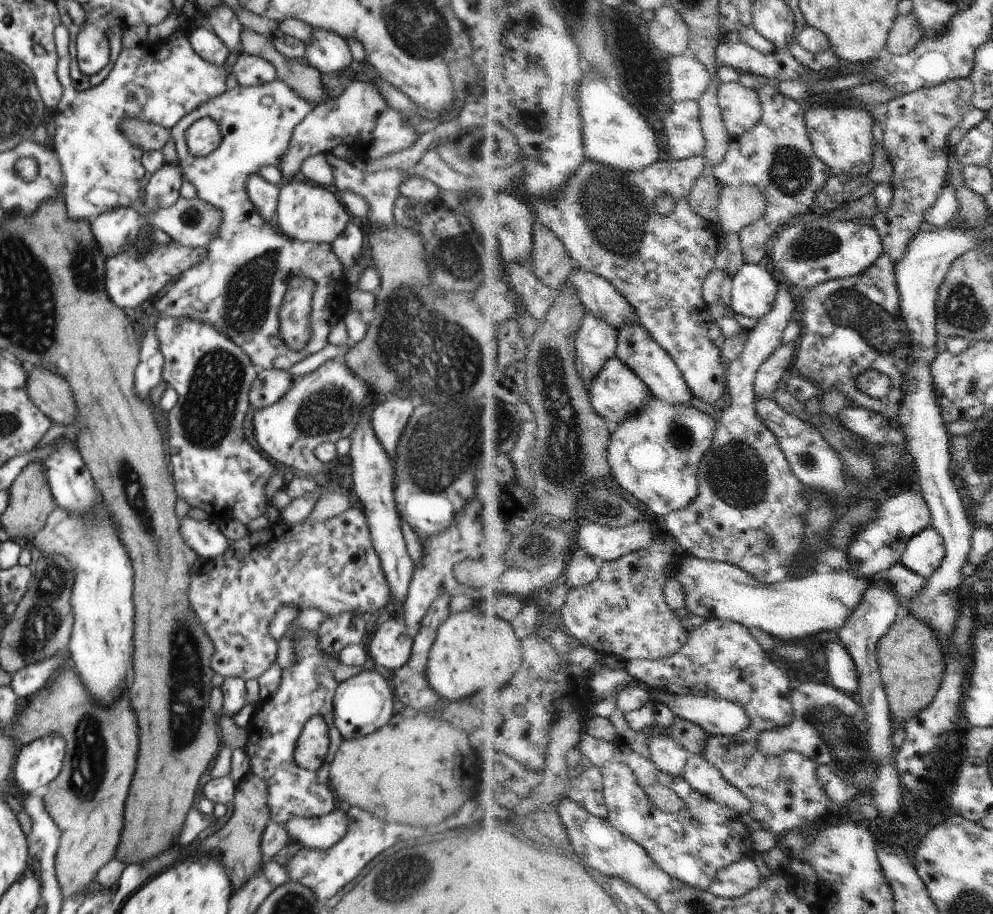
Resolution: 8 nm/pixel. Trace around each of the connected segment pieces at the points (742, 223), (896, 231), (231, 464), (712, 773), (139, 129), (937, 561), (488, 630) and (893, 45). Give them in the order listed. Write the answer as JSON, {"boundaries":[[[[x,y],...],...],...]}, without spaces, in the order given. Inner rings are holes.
{"boundaries":[[[[752,184],[727,186],[722,192],[720,214],[726,234],[740,233],[768,214],[768,194]]],[[[959,78],[932,86],[928,89],[918,90],[912,94],[898,97],[889,102],[888,124],[884,130],[884,152],[888,153],[888,160],[893,165],[892,183],[895,185],[895,199],[886,214],[878,214],[873,222],[877,225],[884,237],[883,254],[892,254],[897,262],[904,262],[908,258],[908,250],[912,242],[920,238],[920,232],[930,228],[926,219],[926,211],[934,206],[938,196],[950,181],[950,157],[953,154],[949,146],[950,133],[963,121],[968,110],[973,107],[972,98],[975,86],[970,78]]],[[[160,318],[156,322],[156,338],[164,355],[163,382],[178,393],[178,402],[168,411],[168,448],[176,494],[192,508],[200,508],[200,502],[224,504],[226,512],[230,512],[233,519],[248,525],[254,518],[266,514],[269,504],[264,486],[268,486],[268,480],[277,472],[246,440],[242,427],[244,416],[250,408],[250,388],[259,369],[242,348],[218,332],[218,328],[212,324],[192,322],[190,318]]],[[[701,753],[690,758],[690,762],[686,766],[685,777],[688,782],[692,783],[692,786],[695,786],[702,794],[706,794],[708,798],[712,798],[714,802],[730,806],[750,819],[752,799],[730,782],[721,768],[708,762]]],[[[134,118],[122,122],[120,130],[132,144],[140,146],[142,152],[161,151],[171,135],[169,129],[160,124],[148,124]]],[[[928,527],[910,540],[902,562],[924,576],[932,577],[946,556],[946,540],[935,527]]],[[[478,603],[470,610],[450,614],[436,633],[424,676],[428,686],[441,698],[461,702],[478,692],[499,694],[511,684],[525,663],[523,640],[513,622],[496,614],[482,614],[477,606]]],[[[915,11],[900,15],[892,29],[887,51],[898,56],[910,54],[926,37],[926,30]]]]}

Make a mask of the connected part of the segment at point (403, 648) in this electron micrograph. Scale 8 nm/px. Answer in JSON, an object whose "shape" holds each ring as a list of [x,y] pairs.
{"shape":[[[389,619],[374,632],[368,654],[375,664],[392,672],[402,668],[412,654],[412,630],[402,620]]]}

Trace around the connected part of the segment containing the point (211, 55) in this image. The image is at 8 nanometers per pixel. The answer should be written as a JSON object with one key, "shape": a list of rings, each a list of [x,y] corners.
{"shape":[[[198,26],[188,34],[188,40],[192,44],[192,48],[200,58],[214,64],[214,66],[222,66],[227,60],[229,50],[226,44],[218,38],[218,35],[210,28]]]}

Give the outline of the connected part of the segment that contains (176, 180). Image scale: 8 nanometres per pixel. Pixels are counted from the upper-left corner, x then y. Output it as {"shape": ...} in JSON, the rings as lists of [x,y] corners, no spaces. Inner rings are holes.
{"shape":[[[165,161],[162,168],[159,168],[152,174],[148,185],[144,188],[144,204],[146,204],[146,208],[152,210],[152,212],[156,212],[156,210],[160,210],[160,208],[172,206],[180,197],[180,187],[182,186],[182,182],[184,182],[182,166],[178,163]]]}

